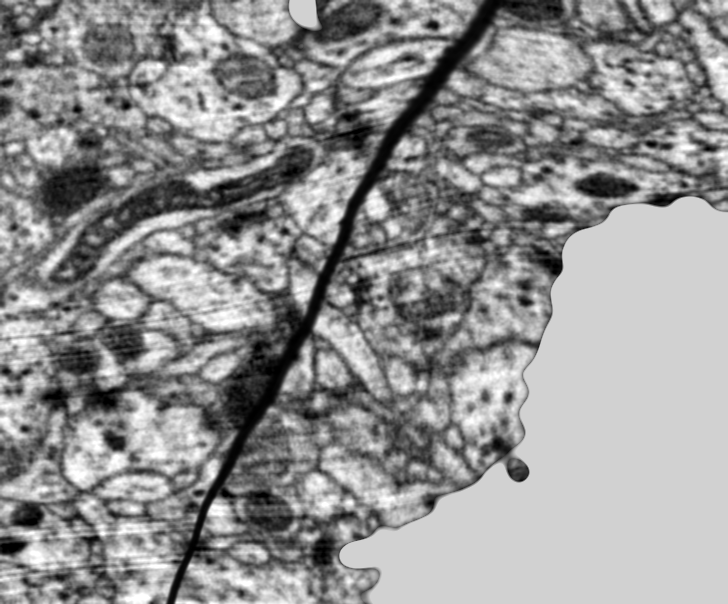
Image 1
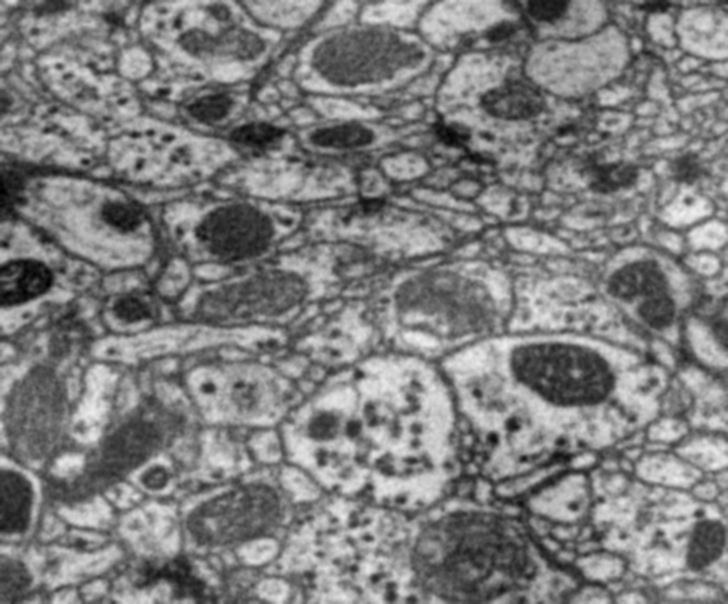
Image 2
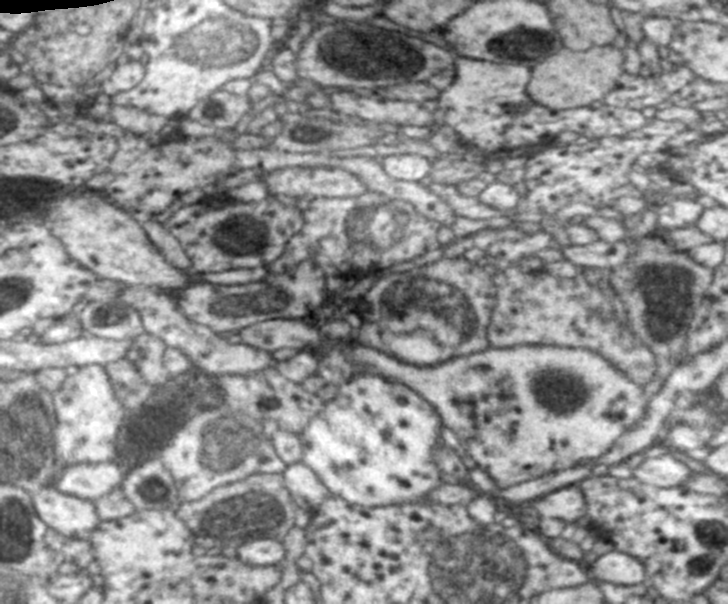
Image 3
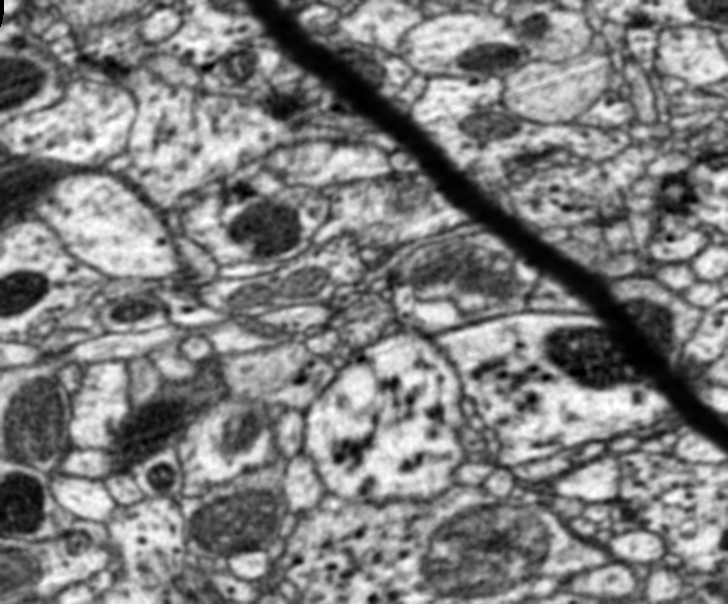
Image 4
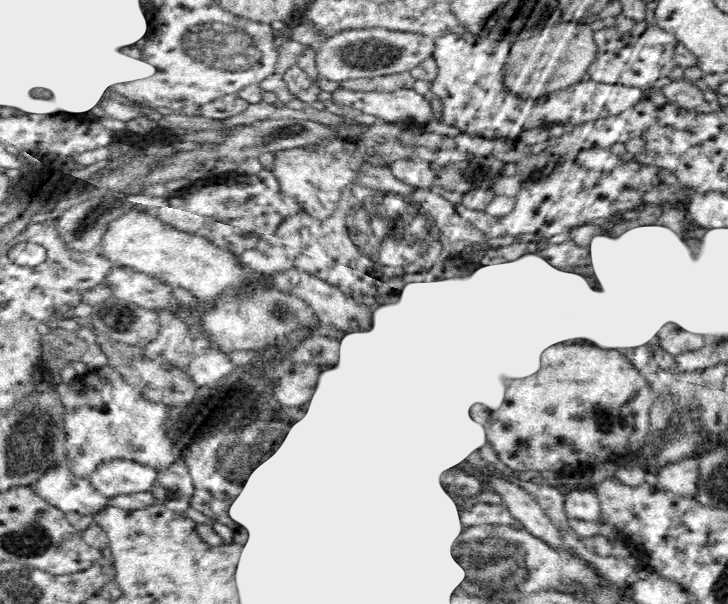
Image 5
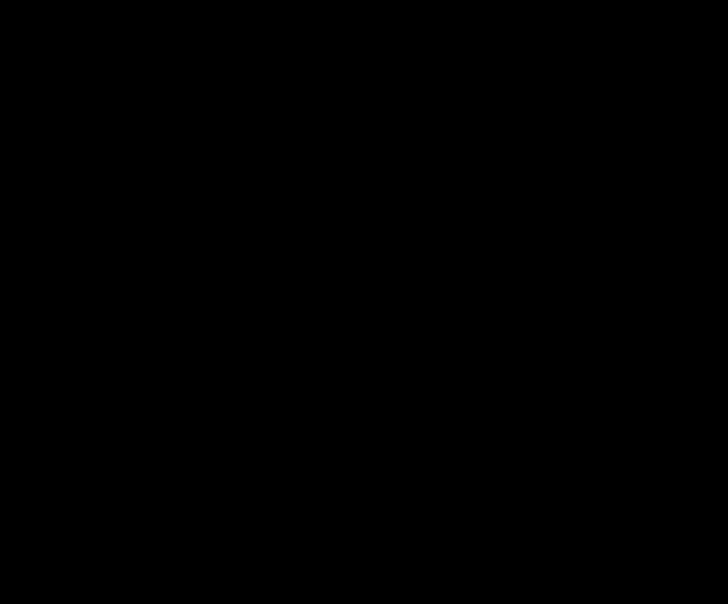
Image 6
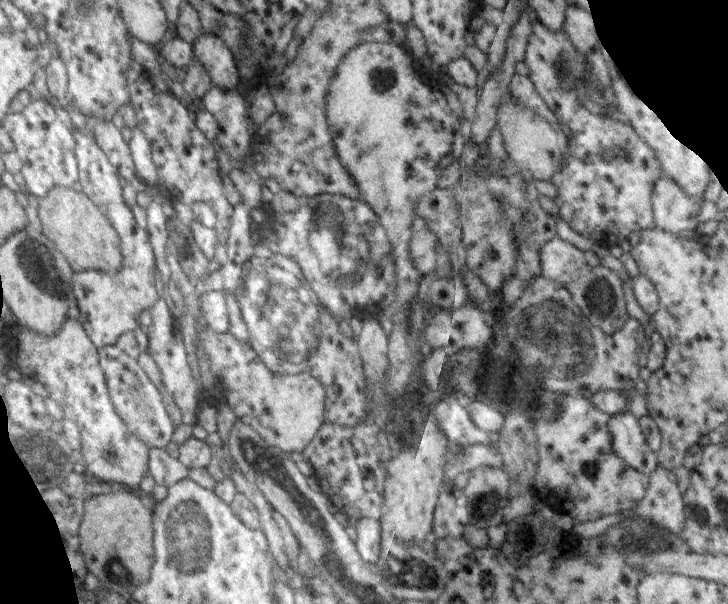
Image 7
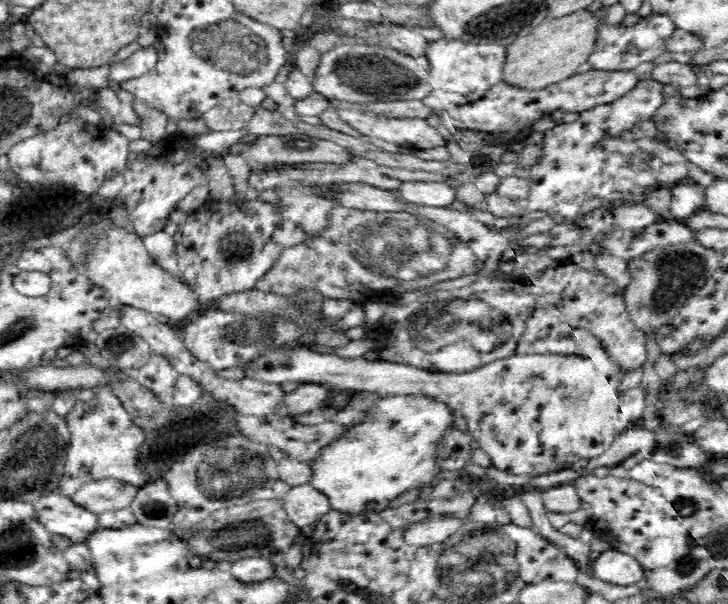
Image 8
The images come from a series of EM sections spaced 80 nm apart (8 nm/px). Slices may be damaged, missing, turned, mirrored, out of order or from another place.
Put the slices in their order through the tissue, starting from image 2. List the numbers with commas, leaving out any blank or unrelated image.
2, 4, 3, 8, 5, 7, 1

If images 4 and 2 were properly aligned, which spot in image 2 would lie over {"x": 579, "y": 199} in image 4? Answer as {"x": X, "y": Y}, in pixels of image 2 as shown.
{"x": 594, "y": 174}

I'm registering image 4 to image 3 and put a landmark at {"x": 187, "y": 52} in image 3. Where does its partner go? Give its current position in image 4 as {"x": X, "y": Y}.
{"x": 224, "y": 4}

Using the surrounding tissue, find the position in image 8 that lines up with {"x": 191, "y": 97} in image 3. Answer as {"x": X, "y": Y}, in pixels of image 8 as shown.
{"x": 202, "y": 94}

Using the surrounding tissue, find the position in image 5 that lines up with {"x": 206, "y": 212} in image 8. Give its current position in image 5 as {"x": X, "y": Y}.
{"x": 206, "y": 180}

